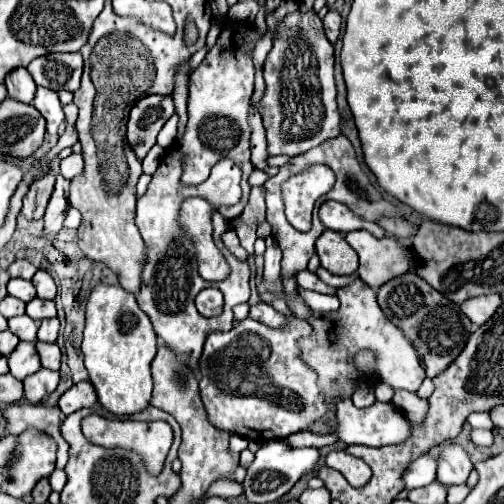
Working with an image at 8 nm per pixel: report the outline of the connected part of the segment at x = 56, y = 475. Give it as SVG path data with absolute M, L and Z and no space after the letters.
M56 469L56 471L48 477L48 481L50 481L50 487L52 487L54 491L62 491L64 485L66 485L66 473L64 473L64 469Z

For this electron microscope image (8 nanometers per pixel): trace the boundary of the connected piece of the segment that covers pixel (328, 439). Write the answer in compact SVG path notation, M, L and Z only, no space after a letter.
M294 433L292 437L286 439L292 447L324 447L324 445L334 445L338 437L332 435L312 435L312 433Z

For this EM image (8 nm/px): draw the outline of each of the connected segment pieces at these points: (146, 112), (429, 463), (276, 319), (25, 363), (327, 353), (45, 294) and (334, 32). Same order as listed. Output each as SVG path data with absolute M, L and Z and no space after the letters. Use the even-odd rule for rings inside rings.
M146 95L134 103L126 123L126 139L138 159L144 159L152 149L158 131L172 117L172 113L174 101L170 95Z
M422 455L416 461L412 461L402 477L406 489L426 487L434 479L436 479L436 457L434 455Z
M260 301L258 305L252 305L248 317L254 319L254 321L264 323L264 325L268 325L268 327L280 327L280 325L284 325L284 315L280 315L278 311L274 311L274 309L272 309L268 303L264 303L264 301Z
M26 341L18 343L18 347L8 355L8 367L10 367L10 373L20 381L36 373L42 365L34 343L26 343Z
M354 279L336 295L340 299L340 309L330 313L318 313L310 309L308 321L312 325L312 335L300 339L300 359L316 371L318 385L324 397L334 401L340 397L352 397L356 389L360 389L366 383L374 383L374 379L388 383L392 389L416 391L426 377L418 361L416 349L404 337L404 333L384 317L382 309L376 303L376 293L360 279ZM366 349L370 349L376 355L372 375L362 373L354 361L356 353ZM358 379L364 379L364 383L358 383Z
M36 271L36 275L32 277L32 283L34 283L34 287L36 287L36 295L40 297L40 299L54 299L56 297L56 283L54 283L54 279L50 277L50 273L46 273L46 271Z
M330 9L322 21L324 21L326 37L330 39L330 43L336 43L338 33L340 33L340 13L338 13L338 11L334 11L334 9Z

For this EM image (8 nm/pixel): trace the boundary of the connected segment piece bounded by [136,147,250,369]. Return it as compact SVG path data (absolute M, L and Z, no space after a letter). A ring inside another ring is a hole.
M172 147L170 153L162 159L160 167L152 175L152 181L146 189L146 193L138 199L138 209L136 209L136 225L142 233L144 243L148 245L148 259L146 267L142 273L142 289L138 293L138 305L140 309L152 319L152 325L156 329L156 335L164 339L166 347L174 353L186 355L188 357L188 367L198 369L198 359L204 349L204 341L210 333L214 331L230 331L232 329L232 307L238 303L248 301L250 297L250 267L247 261L236 261L222 242L221 236L230 229L230 221L224 218L217 210L212 216L213 237L215 244L222 251L225 259L230 265L230 275L224 281L212 283L204 281L198 273L196 257L194 257L194 247L192 241L182 233L178 227L178 211L184 199L188 197L202 197L206 199L214 209L220 205L234 205L240 201L240 169L230 159L222 159L212 167L209 181L204 181L198 187L184 187L180 183L180 173L182 173L182 155L178 147ZM204 287L218 287L224 293L224 311L218 317L204 317L198 315L194 307L194 297L204 289Z

